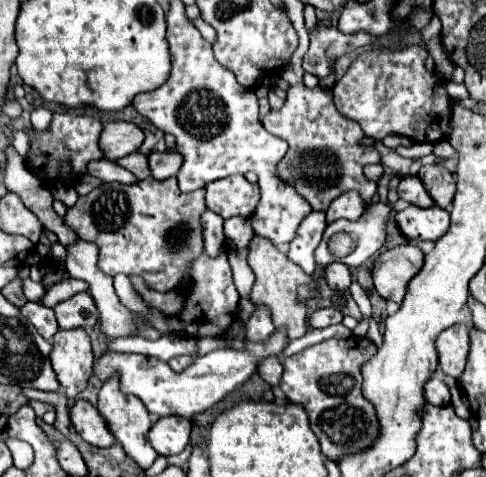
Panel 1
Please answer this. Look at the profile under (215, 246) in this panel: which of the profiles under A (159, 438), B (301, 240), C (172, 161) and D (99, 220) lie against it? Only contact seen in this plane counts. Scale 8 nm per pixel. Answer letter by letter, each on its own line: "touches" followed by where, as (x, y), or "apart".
A: apart
B: apart
C: apart
D: touches (202, 230)

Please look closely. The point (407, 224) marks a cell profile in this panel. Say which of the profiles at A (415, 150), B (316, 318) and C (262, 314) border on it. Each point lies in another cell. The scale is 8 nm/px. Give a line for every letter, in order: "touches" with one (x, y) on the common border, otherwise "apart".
A: apart
B: apart
C: apart

